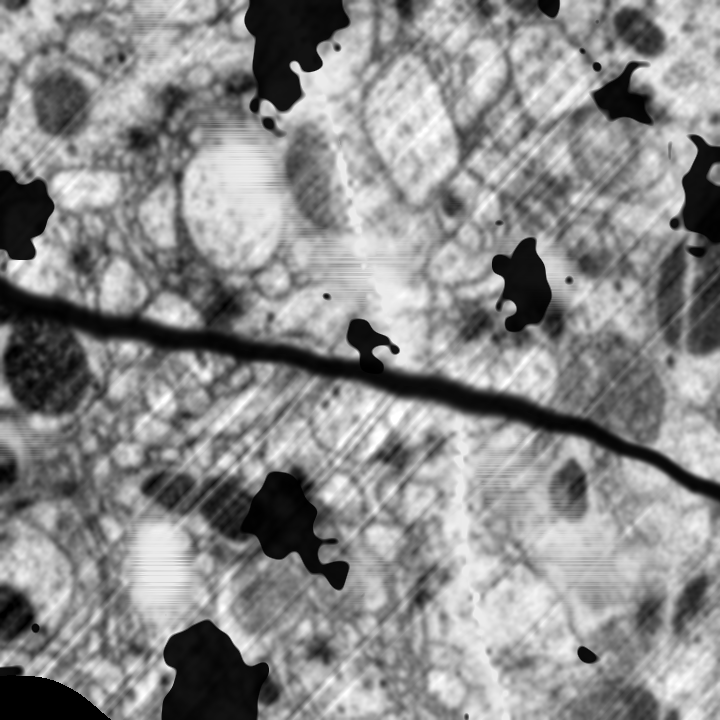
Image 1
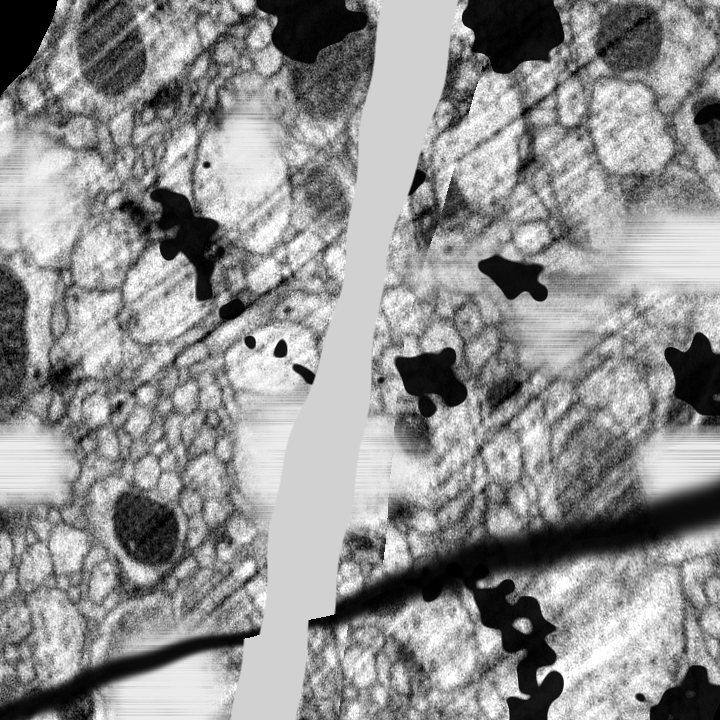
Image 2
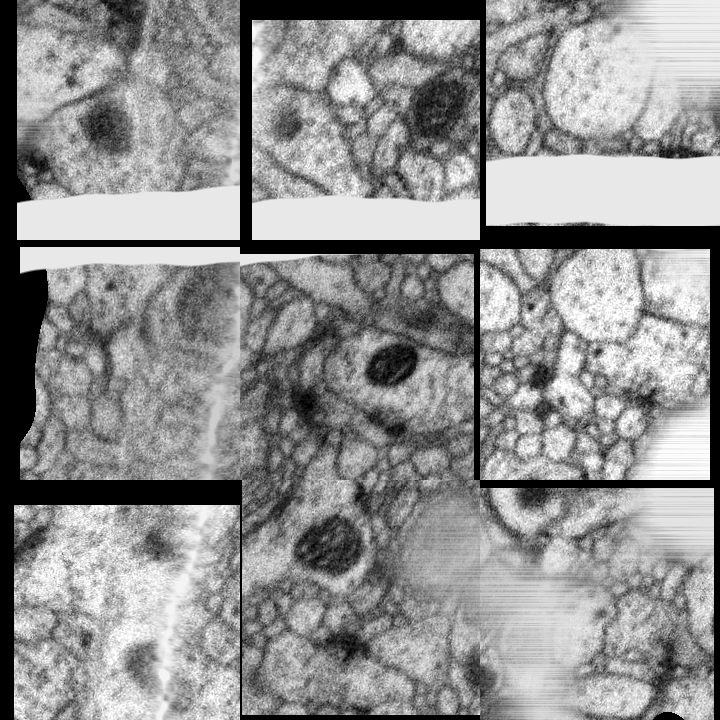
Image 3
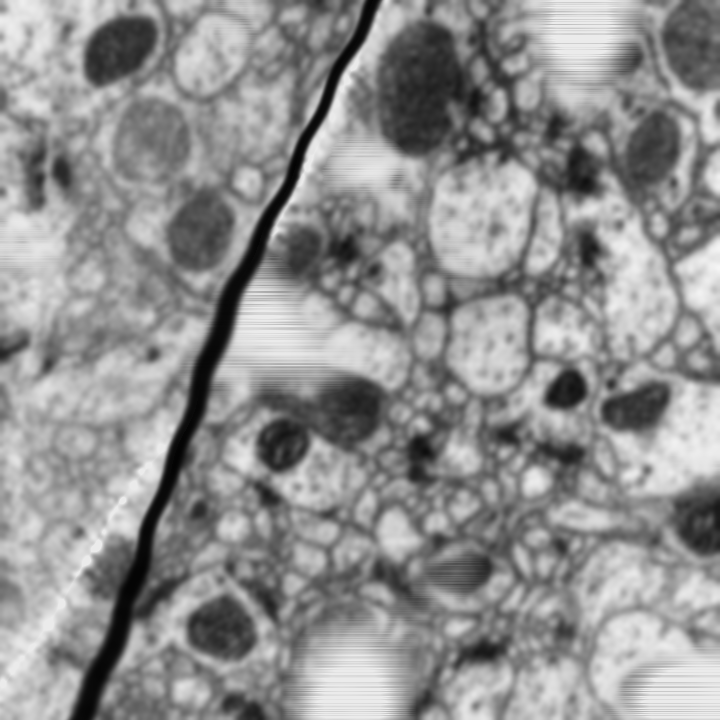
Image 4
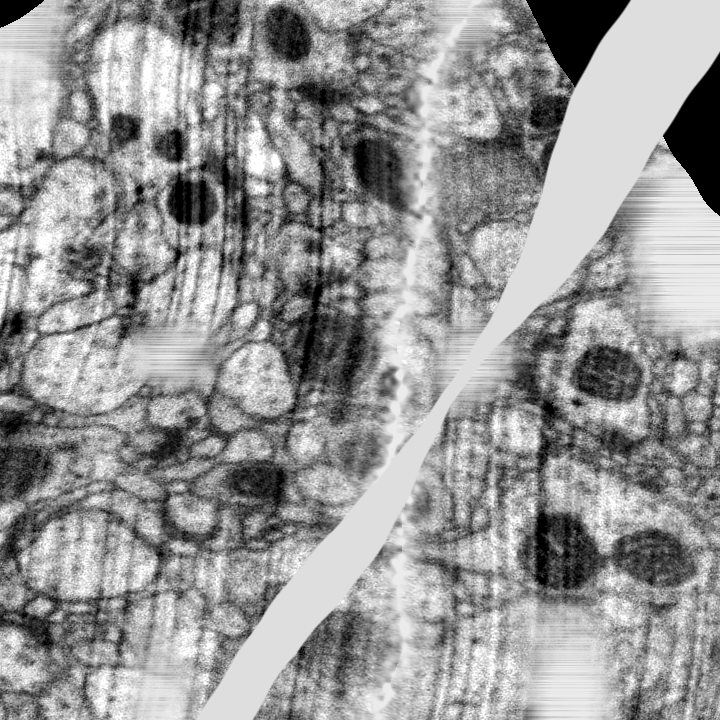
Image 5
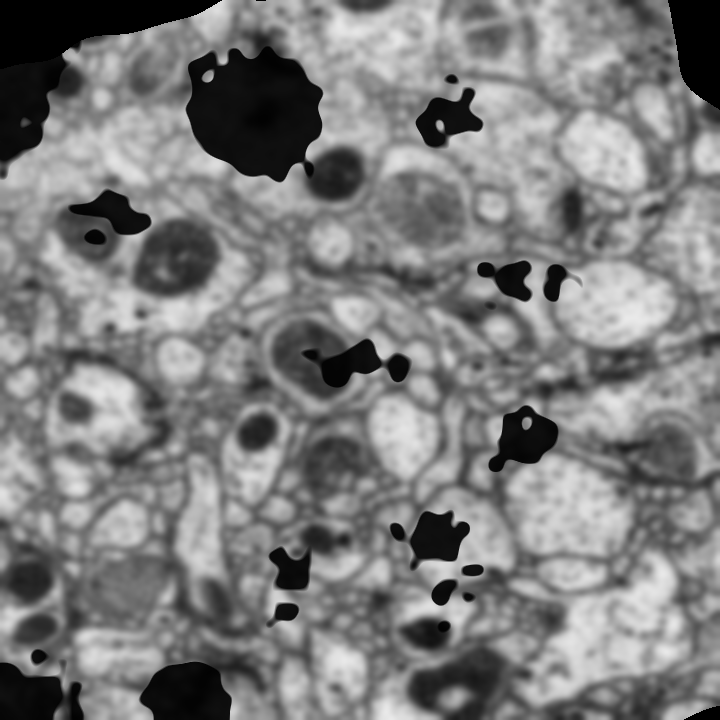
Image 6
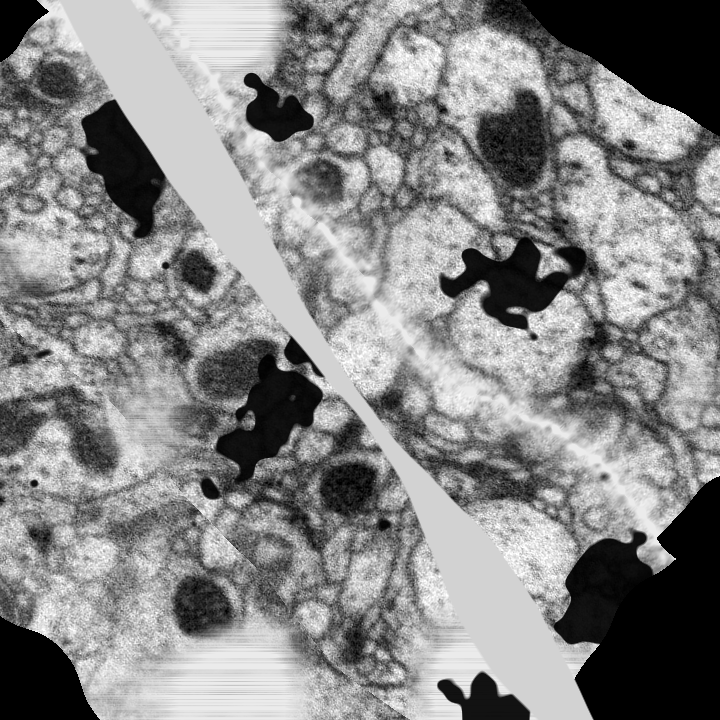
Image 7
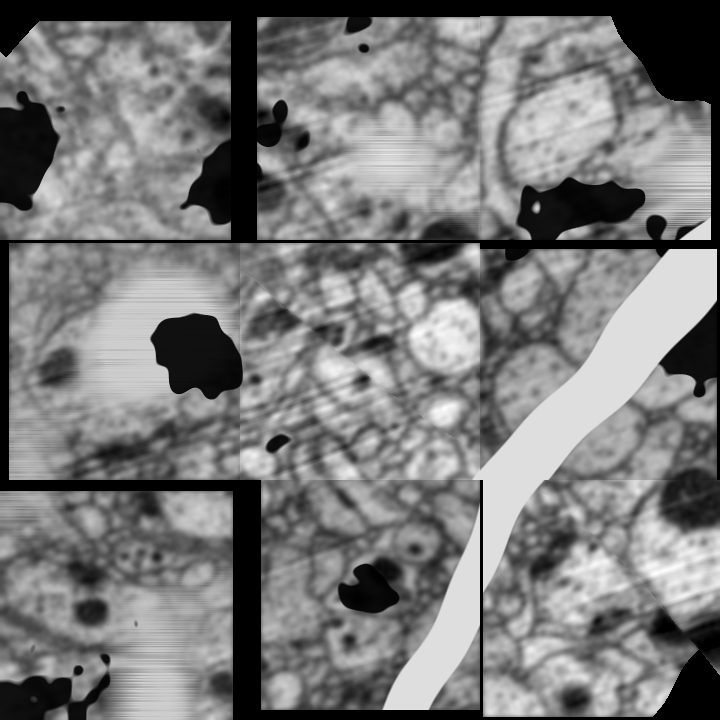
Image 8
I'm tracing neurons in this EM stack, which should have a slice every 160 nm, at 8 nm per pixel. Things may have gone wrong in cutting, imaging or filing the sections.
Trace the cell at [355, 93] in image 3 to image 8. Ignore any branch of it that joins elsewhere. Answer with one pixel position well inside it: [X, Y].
[397, 119]

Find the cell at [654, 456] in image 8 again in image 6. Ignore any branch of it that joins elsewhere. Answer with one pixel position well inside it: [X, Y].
[423, 625]

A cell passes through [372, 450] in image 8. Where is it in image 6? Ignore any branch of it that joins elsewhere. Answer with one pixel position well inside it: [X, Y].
[279, 512]

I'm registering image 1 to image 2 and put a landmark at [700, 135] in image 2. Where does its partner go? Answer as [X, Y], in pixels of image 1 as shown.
[615, 49]

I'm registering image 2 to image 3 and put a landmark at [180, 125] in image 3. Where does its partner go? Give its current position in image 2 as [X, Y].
[665, 387]

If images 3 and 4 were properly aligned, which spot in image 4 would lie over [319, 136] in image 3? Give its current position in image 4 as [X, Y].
[235, 252]

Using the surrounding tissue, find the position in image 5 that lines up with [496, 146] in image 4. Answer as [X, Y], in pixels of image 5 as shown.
[27, 389]

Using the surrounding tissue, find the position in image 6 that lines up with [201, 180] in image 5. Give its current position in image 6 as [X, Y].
[398, 649]

